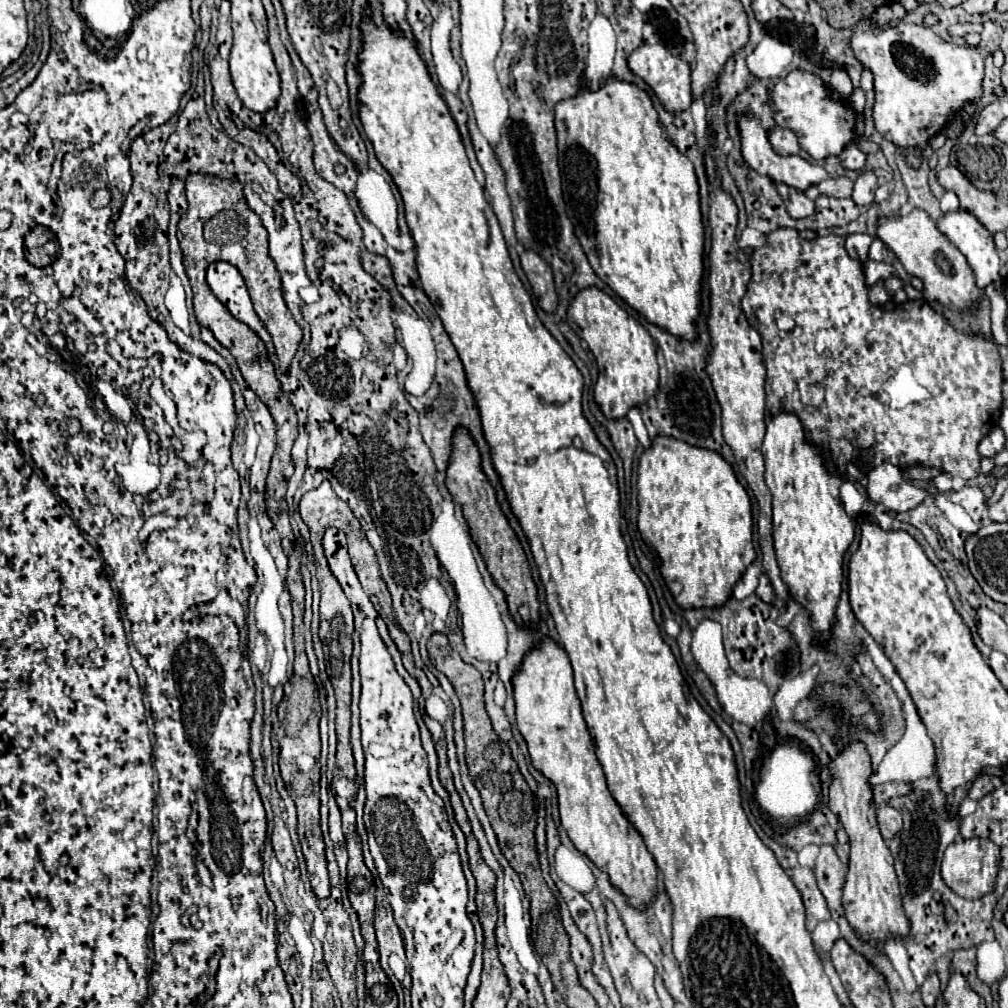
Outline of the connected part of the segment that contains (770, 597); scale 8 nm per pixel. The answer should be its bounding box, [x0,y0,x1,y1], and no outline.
[755,574,775,604]

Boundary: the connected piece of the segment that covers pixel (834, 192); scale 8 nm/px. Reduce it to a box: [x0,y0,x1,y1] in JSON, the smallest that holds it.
[817,176,853,198]

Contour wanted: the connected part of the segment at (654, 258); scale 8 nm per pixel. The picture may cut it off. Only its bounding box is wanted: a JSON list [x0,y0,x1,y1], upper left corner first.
[555,76,703,340]

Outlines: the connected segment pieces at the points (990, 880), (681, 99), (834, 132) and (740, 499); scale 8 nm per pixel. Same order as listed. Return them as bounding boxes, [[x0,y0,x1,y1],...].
[[941,838,999,898],[629,42,693,112],[769,70,855,160],[637,434,755,608]]

